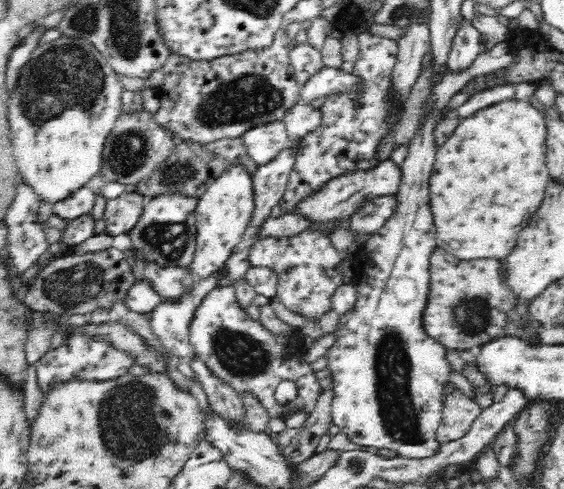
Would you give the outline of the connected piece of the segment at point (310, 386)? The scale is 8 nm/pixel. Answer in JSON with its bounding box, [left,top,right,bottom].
[189,284,323,421]

